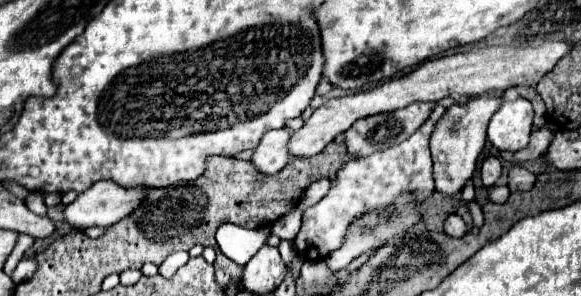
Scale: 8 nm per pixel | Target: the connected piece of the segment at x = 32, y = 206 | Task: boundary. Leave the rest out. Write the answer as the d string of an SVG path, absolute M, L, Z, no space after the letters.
M41 192L31 194L31 196L25 200L25 204L27 204L27 208L29 208L31 212L35 212L37 216L45 216L45 212L47 212L47 206L43 204L43 194L41 194Z

